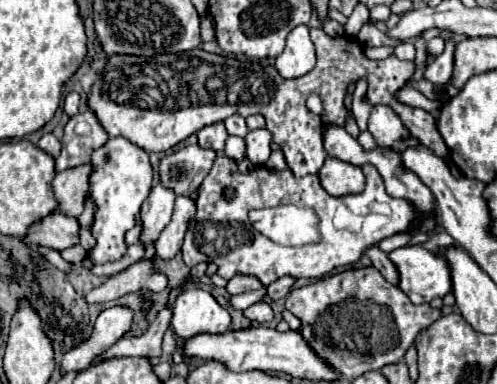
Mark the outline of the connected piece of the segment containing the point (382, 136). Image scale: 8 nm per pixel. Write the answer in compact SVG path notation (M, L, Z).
M376 105L372 109L368 131L376 139L376 145L382 149L390 149L396 153L404 153L408 147L420 145L416 137L406 129L406 125L400 121L398 113L388 105Z

